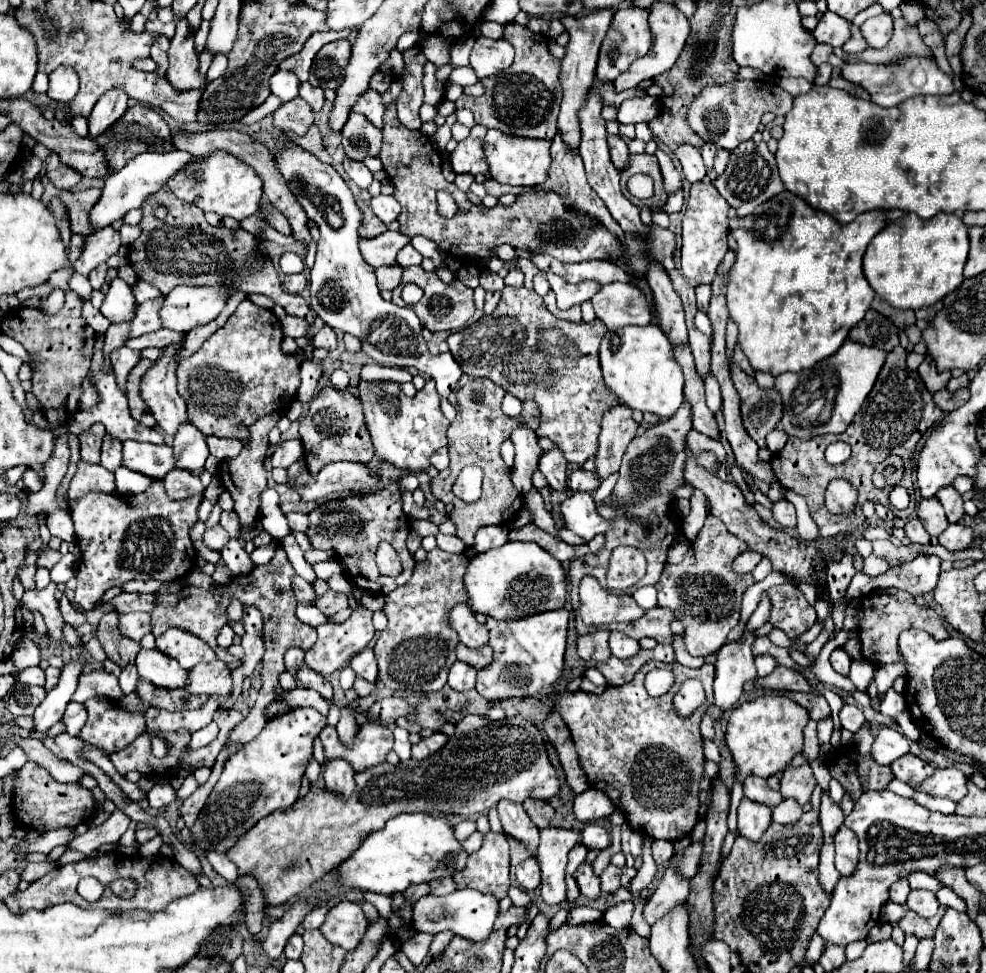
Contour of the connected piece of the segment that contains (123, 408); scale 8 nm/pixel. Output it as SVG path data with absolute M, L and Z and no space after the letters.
M95 351L93 355L93 361L91 361L91 369L89 369L89 379L91 383L97 387L99 391L99 401L97 405L93 405L91 409L81 409L77 411L71 419L69 419L69 428L73 433L80 433L83 429L91 427L93 423L103 423L105 429L117 437L119 441L127 441L127 439L133 439L133 441L147 441L147 443L155 443L155 445L163 445L163 433L157 431L157 429L149 429L145 425L141 425L139 421L135 421L129 413L129 405L127 405L127 395L117 387L117 379L115 379L115 373L113 371L105 371L105 357L103 357L102 351Z

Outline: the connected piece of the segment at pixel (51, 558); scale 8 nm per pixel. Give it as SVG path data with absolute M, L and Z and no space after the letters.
M45 549L39 559L37 559L37 567L45 567L45 569L51 569L57 561L61 559L61 553L59 551L53 551L53 549Z

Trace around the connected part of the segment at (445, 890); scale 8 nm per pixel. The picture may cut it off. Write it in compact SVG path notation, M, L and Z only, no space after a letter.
M437 879L437 881L431 881L431 893L433 895L449 895L453 893L457 887L453 883L453 879Z

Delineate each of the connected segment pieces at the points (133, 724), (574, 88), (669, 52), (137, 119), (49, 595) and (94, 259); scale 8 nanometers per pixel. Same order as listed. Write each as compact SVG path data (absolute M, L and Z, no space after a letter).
M93 697L85 701L85 709L89 717L79 739L103 749L107 755L125 749L147 729L143 713L129 713L115 701Z
M601 9L601 11L593 11L581 17L563 17L561 23L565 25L565 29L569 31L571 39L567 45L567 53L561 61L561 85L563 85L563 103L561 103L561 113L559 113L559 129L563 133L565 143L571 149L579 147L581 141L581 129L579 129L579 119L577 119L577 109L585 103L589 87L595 83L595 63L597 63L597 55L601 49L601 41L611 25L611 19L615 15L615 9Z
M653 1L653 5L649 7L649 29L651 29L651 35L653 35L653 45L649 49L649 53L641 59L637 59L635 63L631 63L629 71L621 73L615 81L613 81L613 87L615 91L625 91L625 89L635 89L641 81L645 79L653 79L655 75L661 75L665 71L669 71L679 53L683 51L683 45L687 41L687 35L689 35L689 21L687 17L671 3L661 3L661 1Z
M147 105L129 107L125 111L125 115L117 123L113 123L103 135L99 135L95 141L99 143L99 147L105 149L107 161L109 161L113 171L119 171L121 167L125 167L125 163L139 153L145 153L145 151L157 151L157 153L173 151L169 125L165 123L165 119L159 113L151 111L151 107L147 107Z
M49 583L43 591L39 589L29 589L23 593L23 599L21 599L21 607L29 609L29 611L37 611L43 615L45 619L45 625L49 629L49 635L57 641L61 641L63 633L61 633L61 627L63 627L63 617L61 617L61 611L59 611L59 605L57 605L57 599L55 599L55 583Z
M105 227L103 231L97 231L87 237L85 249L81 257L75 261L73 269L81 275L89 275L91 269L95 269L99 263L107 261L111 255L115 255L121 247L121 237L113 227Z

